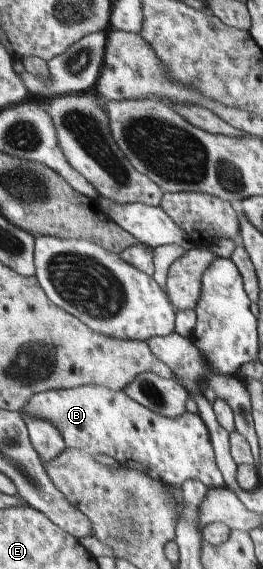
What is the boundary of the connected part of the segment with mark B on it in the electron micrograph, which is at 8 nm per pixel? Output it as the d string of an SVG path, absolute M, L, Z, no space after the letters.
M86 384L34 394L18 412L22 417L42 416L45 420L50 420L58 428L66 448L79 449L91 456L106 454L121 465L135 466L162 484L179 488L184 480L195 479L200 480L207 489L224 486L215 462L208 430L197 413L186 411L177 418L167 418L146 409L137 401L130 399L122 390L112 391L100 384Z

